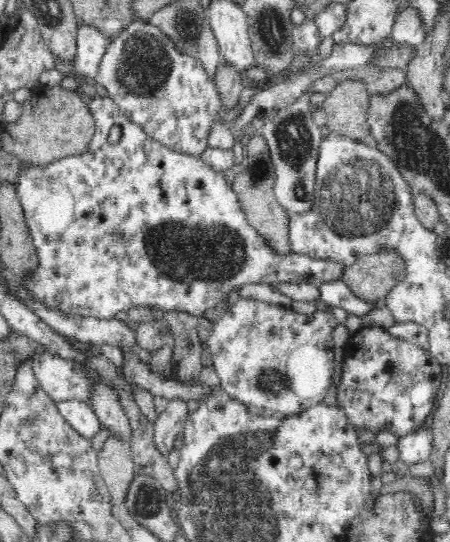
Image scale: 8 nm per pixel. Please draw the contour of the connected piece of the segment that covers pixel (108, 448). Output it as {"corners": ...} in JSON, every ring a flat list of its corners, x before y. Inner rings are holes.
{"corners":[[109,437,97,454,97,465,112,504,123,507,130,483,136,476,131,446]]}

